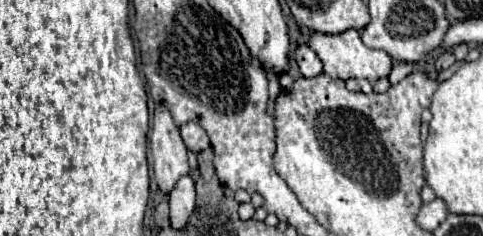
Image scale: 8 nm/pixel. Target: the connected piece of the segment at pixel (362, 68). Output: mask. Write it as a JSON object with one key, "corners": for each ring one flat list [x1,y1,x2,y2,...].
{"corners":[[348,29,348,31,338,33,338,35,314,33,310,37,308,47,320,57,326,75,338,77,338,79,344,79,344,81,350,79,350,77,356,77,356,79,368,79,370,83,376,83,378,79,388,77,390,69,392,69,392,57,386,51,376,51,376,49,366,47,356,29]]}

